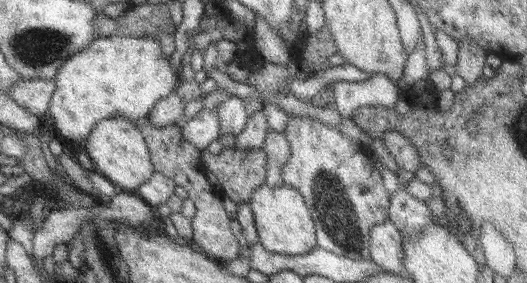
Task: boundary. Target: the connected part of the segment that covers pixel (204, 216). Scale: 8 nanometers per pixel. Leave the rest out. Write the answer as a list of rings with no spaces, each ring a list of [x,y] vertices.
[[[149,118],[138,122],[142,135],[145,136],[145,142],[149,146],[150,157],[155,171],[158,171],[168,178],[175,179],[178,188],[185,189],[196,206],[196,214],[191,220],[193,228],[194,242],[198,244],[199,250],[204,252],[213,260],[232,261],[239,256],[241,249],[240,240],[238,240],[234,230],[230,228],[230,216],[224,208],[223,194],[219,187],[216,187],[210,178],[206,176],[205,163],[201,150],[196,146],[190,145],[182,133],[182,127],[168,126],[167,128],[157,128]]]

